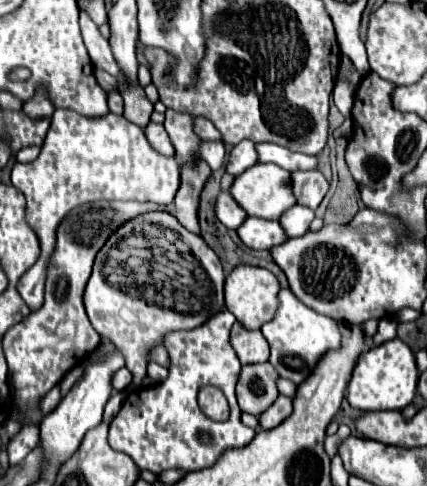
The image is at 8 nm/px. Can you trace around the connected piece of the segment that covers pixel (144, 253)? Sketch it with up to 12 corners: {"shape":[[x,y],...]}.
{"shape":[[169,212],[125,222],[83,304],[125,354],[225,306],[221,260]]}

